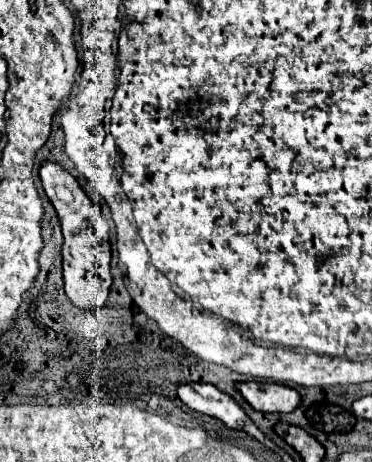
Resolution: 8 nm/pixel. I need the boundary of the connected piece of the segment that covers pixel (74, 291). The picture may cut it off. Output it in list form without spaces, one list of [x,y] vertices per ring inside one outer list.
[[[45,161],[39,169],[41,185],[59,217],[61,233],[63,233],[63,279],[65,293],[73,305],[81,309],[103,305],[109,297],[111,289],[111,245],[109,245],[109,225],[103,213],[91,203],[91,199],[83,193],[77,179],[69,175],[61,165]]]

